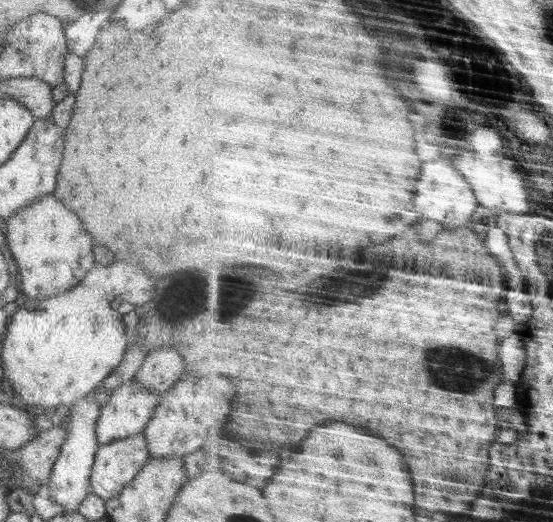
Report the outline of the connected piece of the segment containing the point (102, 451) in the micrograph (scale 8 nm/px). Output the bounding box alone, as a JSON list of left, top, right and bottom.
[91,432,150,500]

